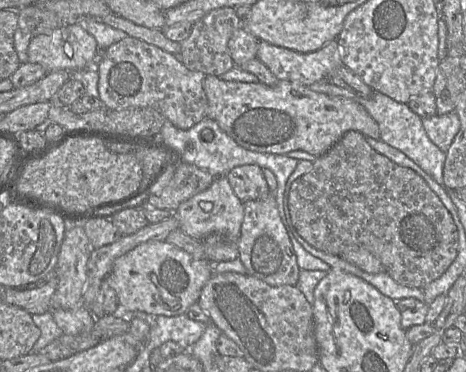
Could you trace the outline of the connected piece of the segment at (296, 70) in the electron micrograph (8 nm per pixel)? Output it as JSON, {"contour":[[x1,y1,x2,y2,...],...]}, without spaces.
{"contour":[[337,39,309,53,297,52,260,40,257,58,278,80,298,82,305,86,327,81,331,72,343,65]]}

